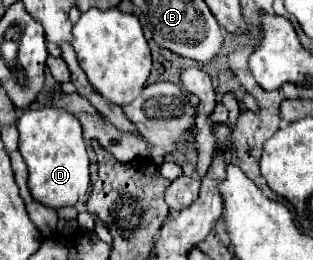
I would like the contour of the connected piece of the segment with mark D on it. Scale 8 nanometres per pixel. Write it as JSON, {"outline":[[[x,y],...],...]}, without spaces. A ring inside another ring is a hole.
{"outline":[[[42,107],[36,111],[24,111],[16,125],[20,131],[18,149],[30,171],[28,187],[32,197],[50,209],[76,205],[78,199],[90,189],[88,151],[78,119],[68,115],[68,111]]]}

